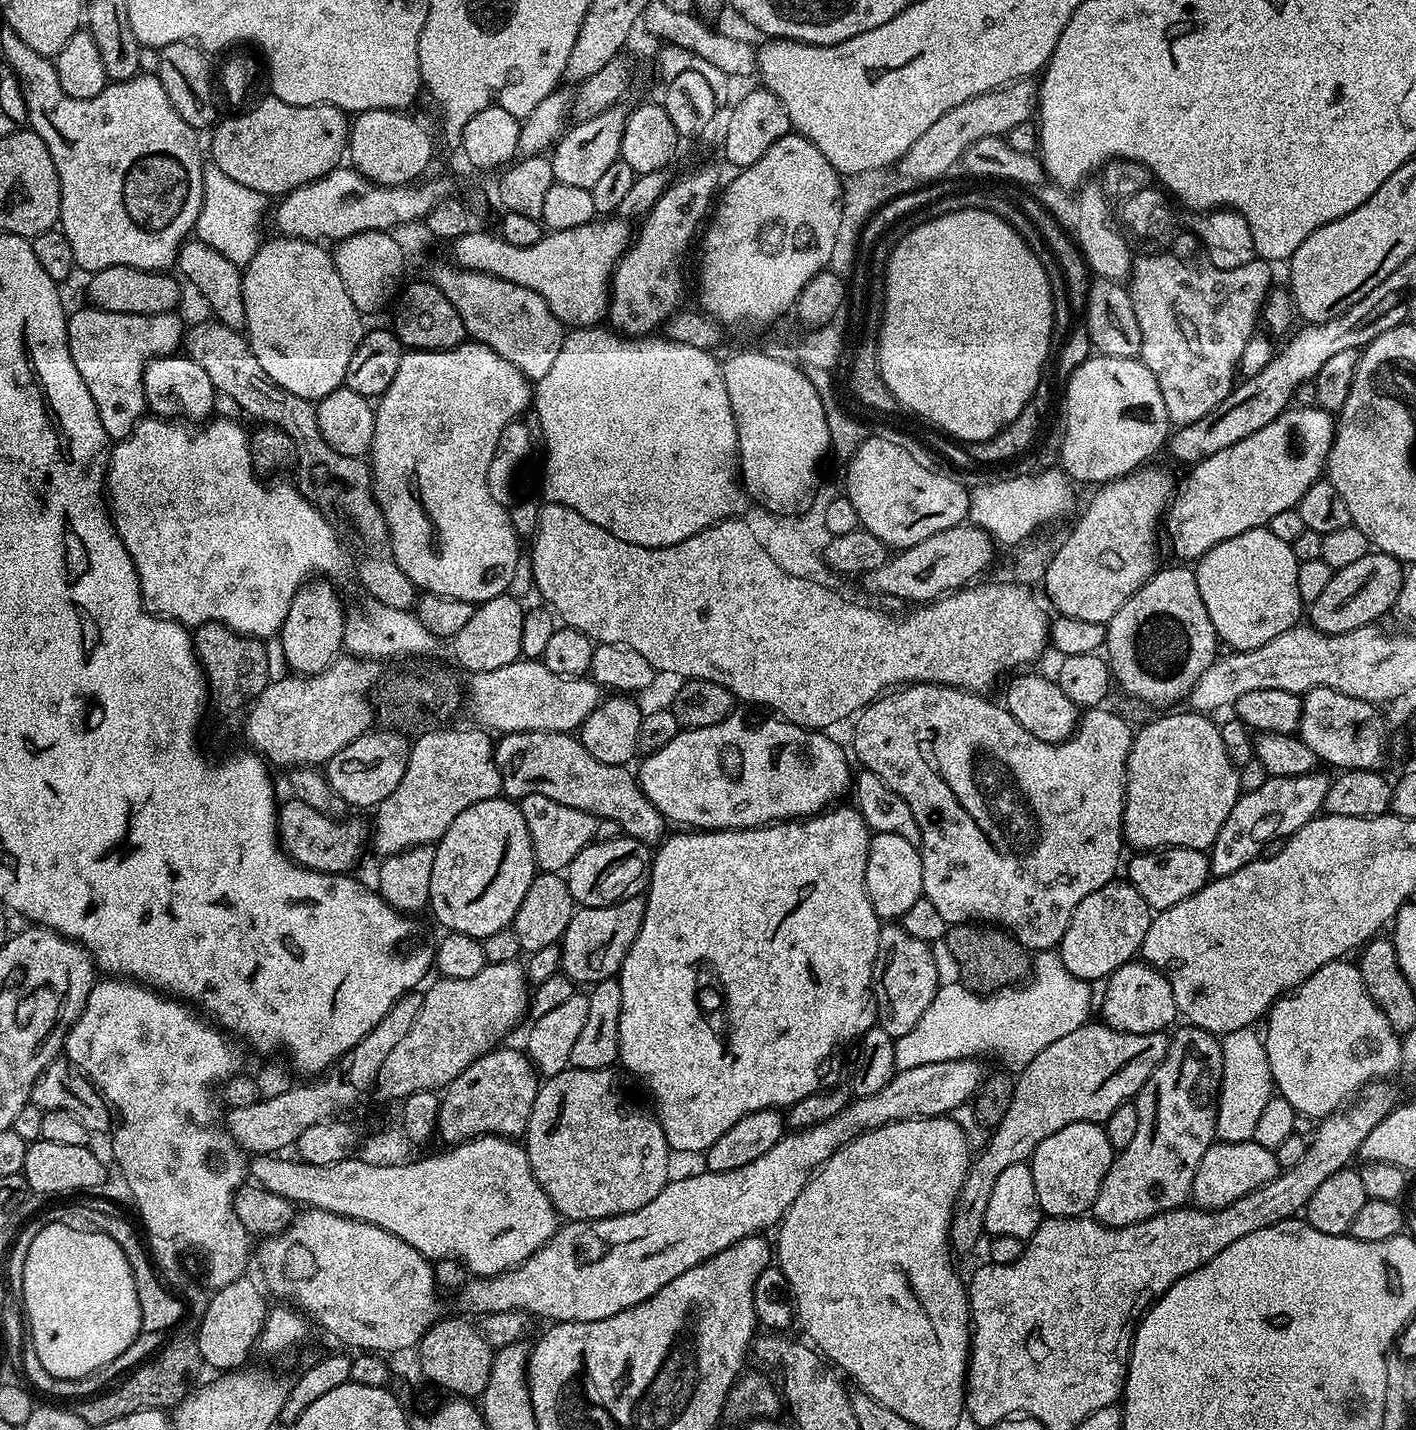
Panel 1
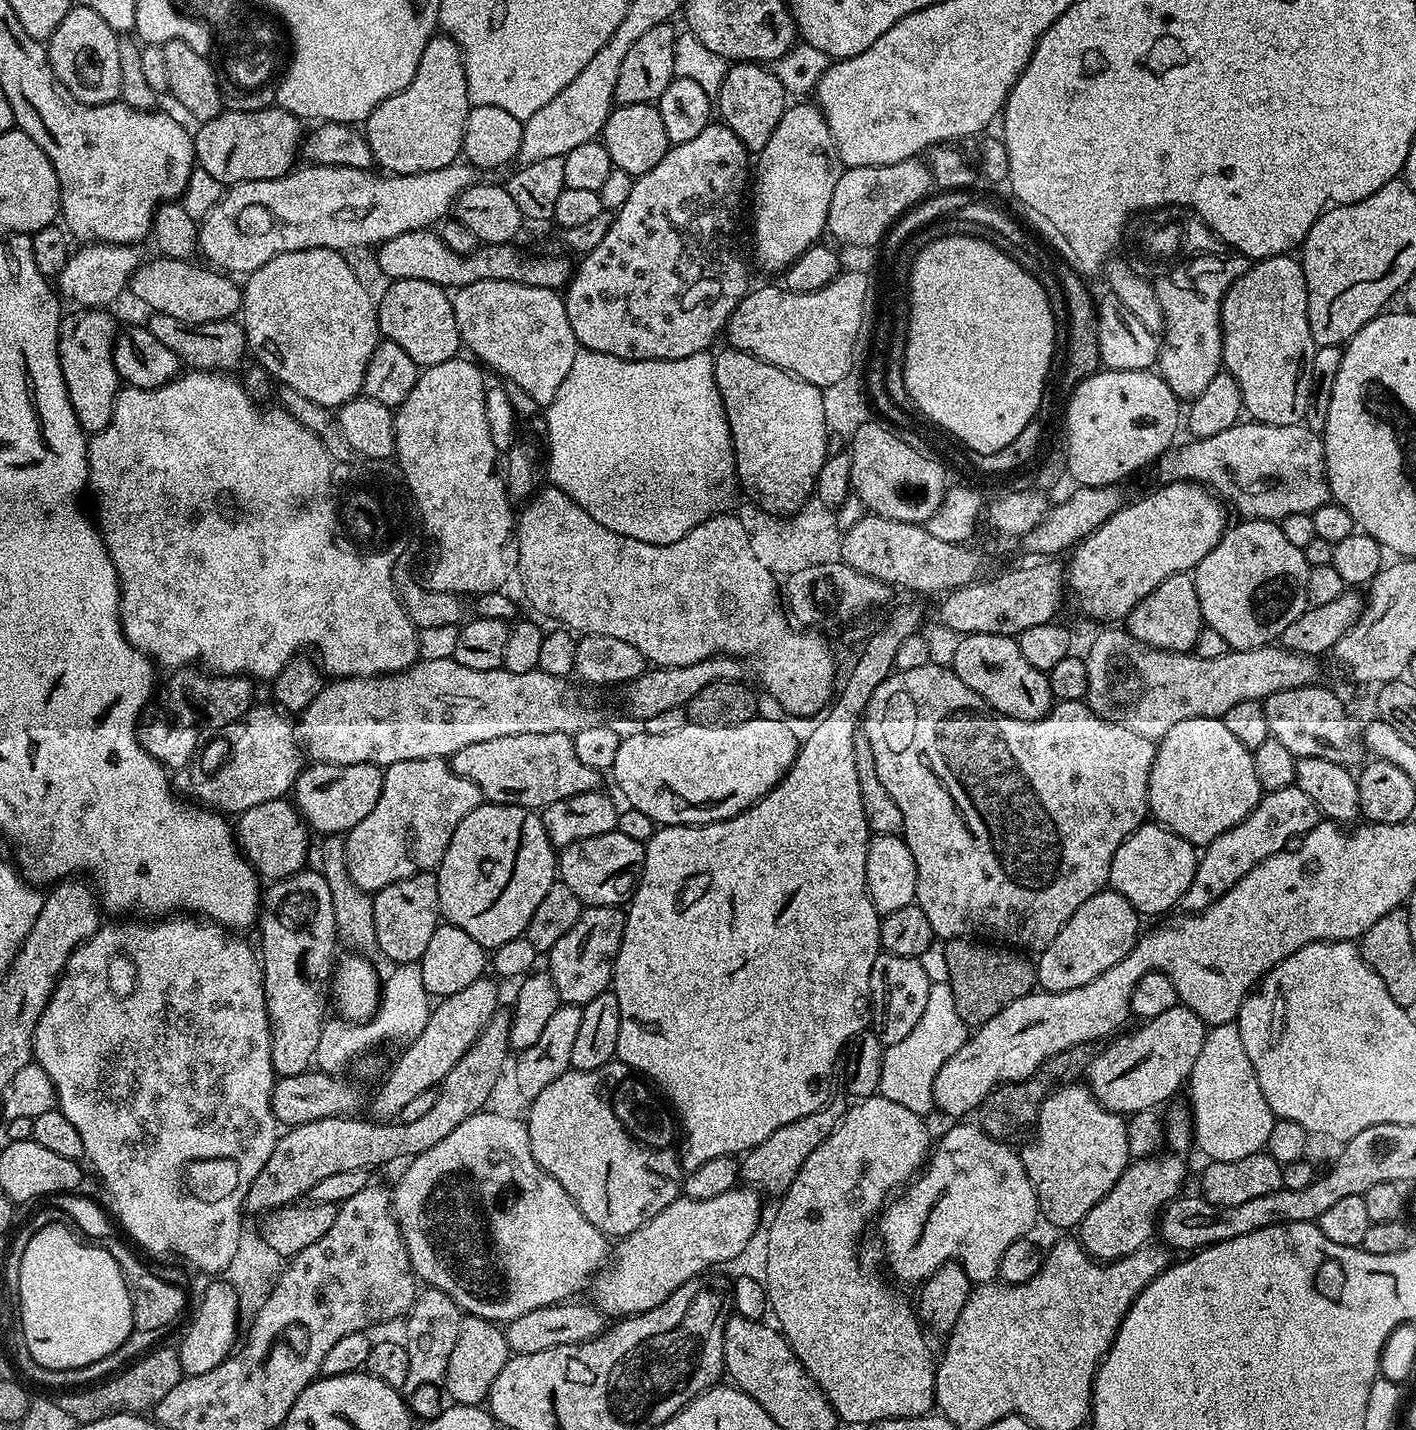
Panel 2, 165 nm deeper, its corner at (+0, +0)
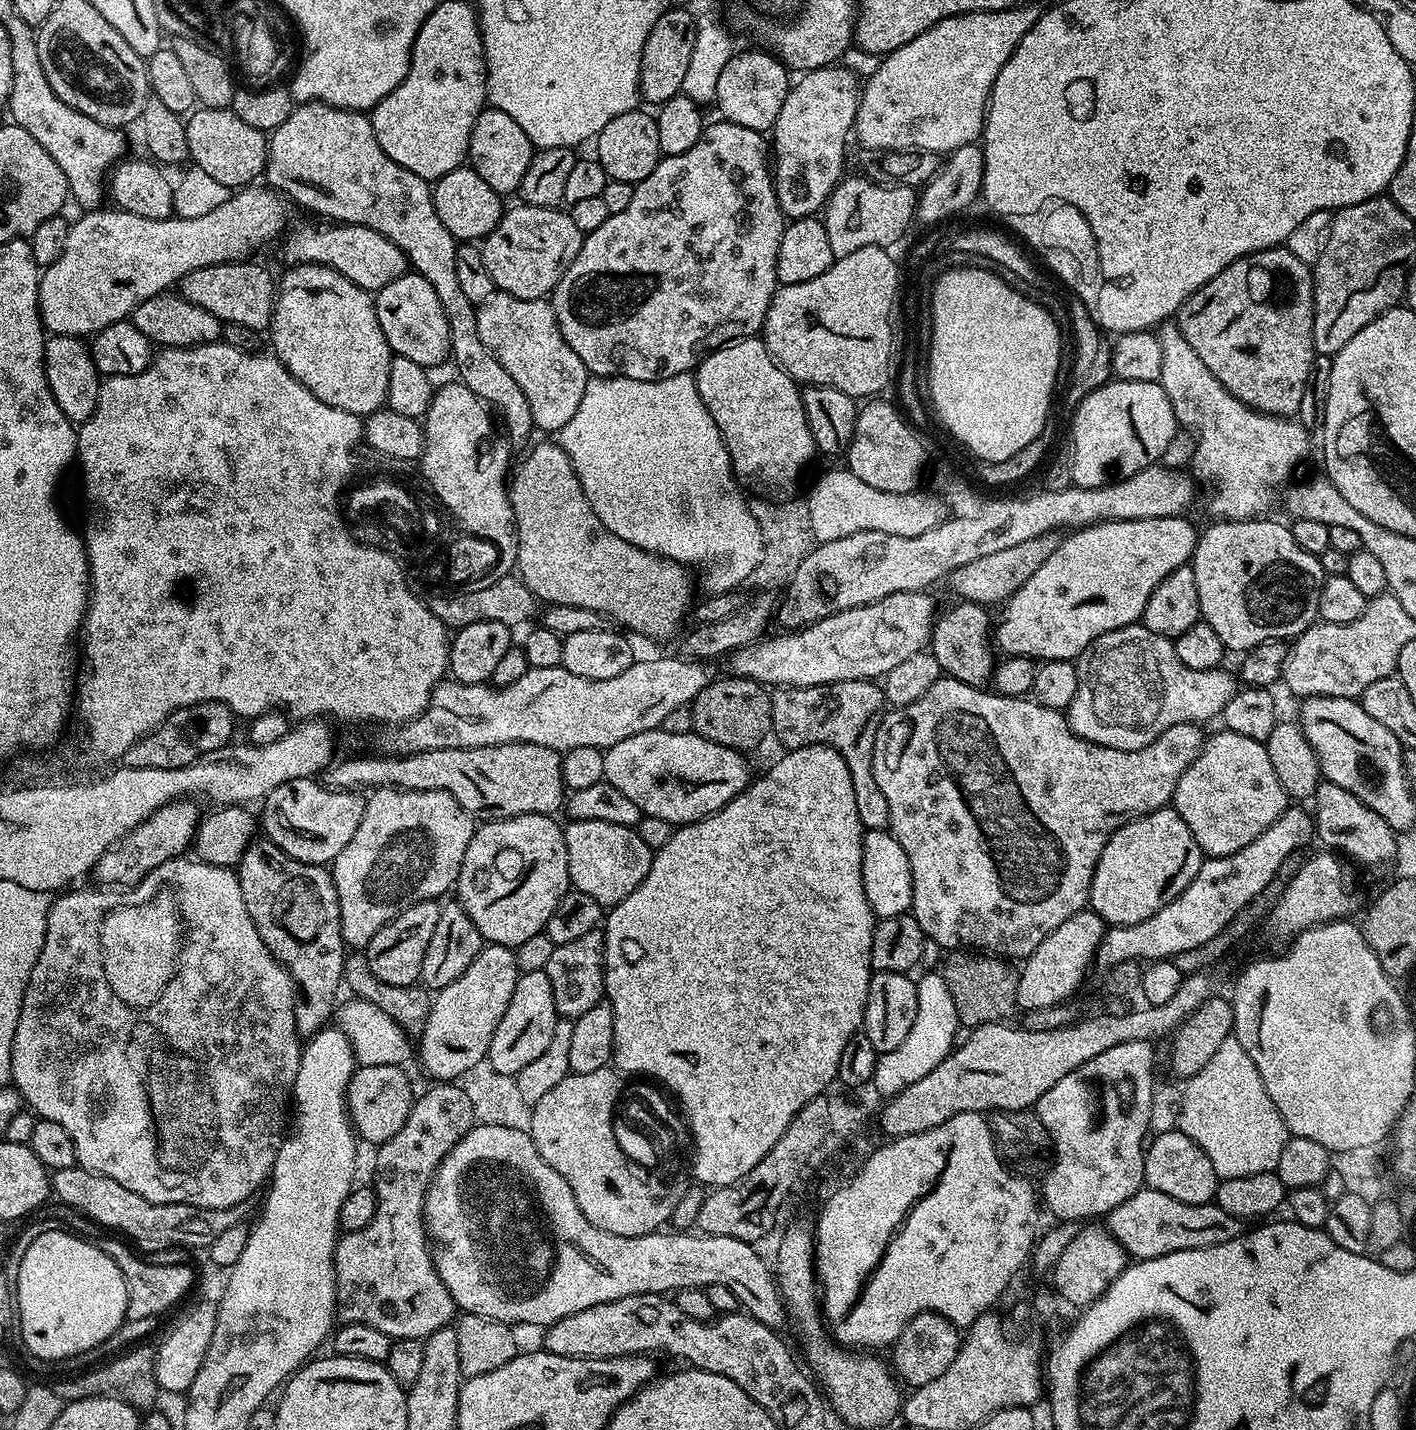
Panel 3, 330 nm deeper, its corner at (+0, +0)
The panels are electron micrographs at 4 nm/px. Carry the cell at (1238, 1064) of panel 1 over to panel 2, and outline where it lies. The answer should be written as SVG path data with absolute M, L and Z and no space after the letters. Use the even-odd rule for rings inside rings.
M1239 1023L1214 1024L1207 1029L1202 1054L1198 1054L1198 1062L1194 1062L1192 1075L1186 1081L1186 1092L1192 1095L1190 1111L1195 1147L1200 1147L1209 1161L1234 1162L1267 1149L1274 1117L1266 1098L1262 1098L1262 1086L1258 1086L1254 1066L1250 1066L1250 1058L1246 1055L1246 1046L1242 1046Z

